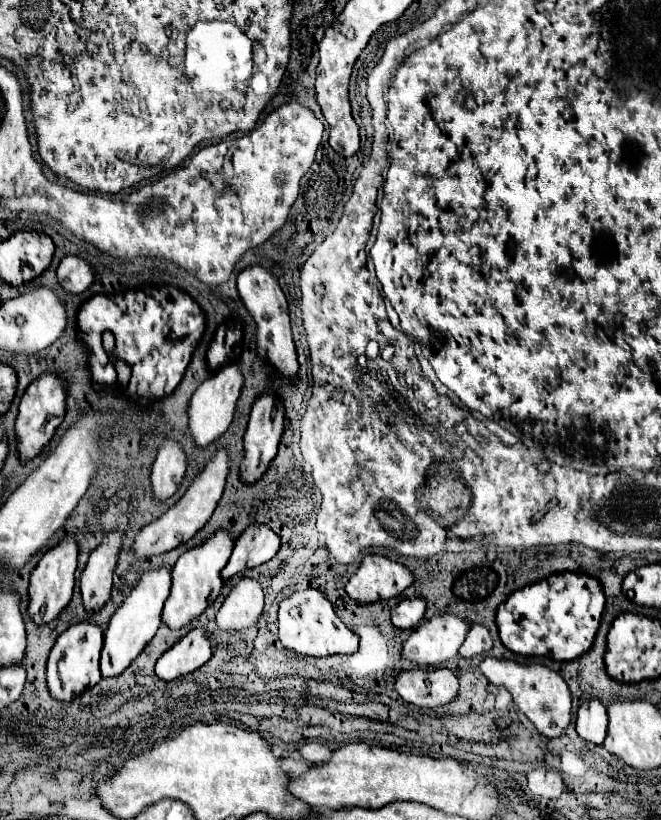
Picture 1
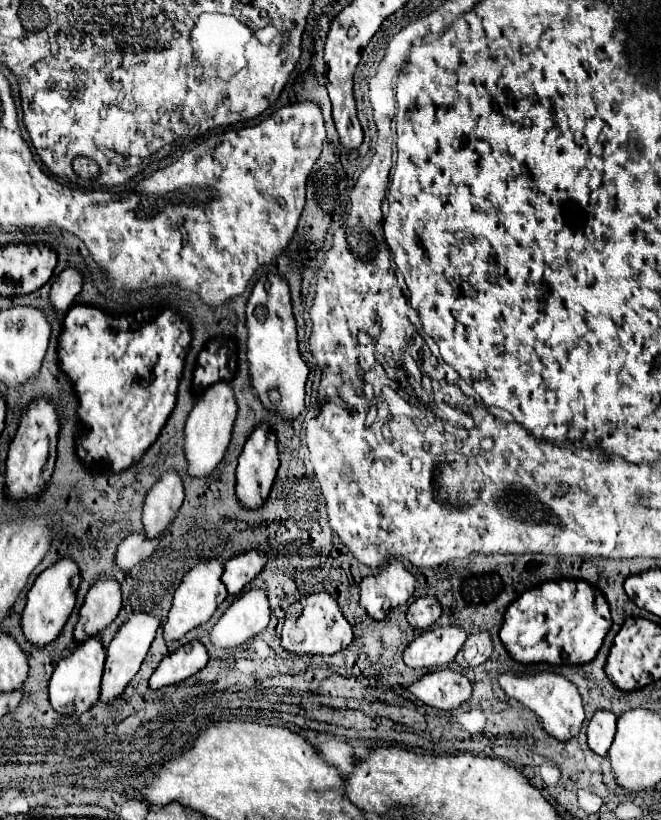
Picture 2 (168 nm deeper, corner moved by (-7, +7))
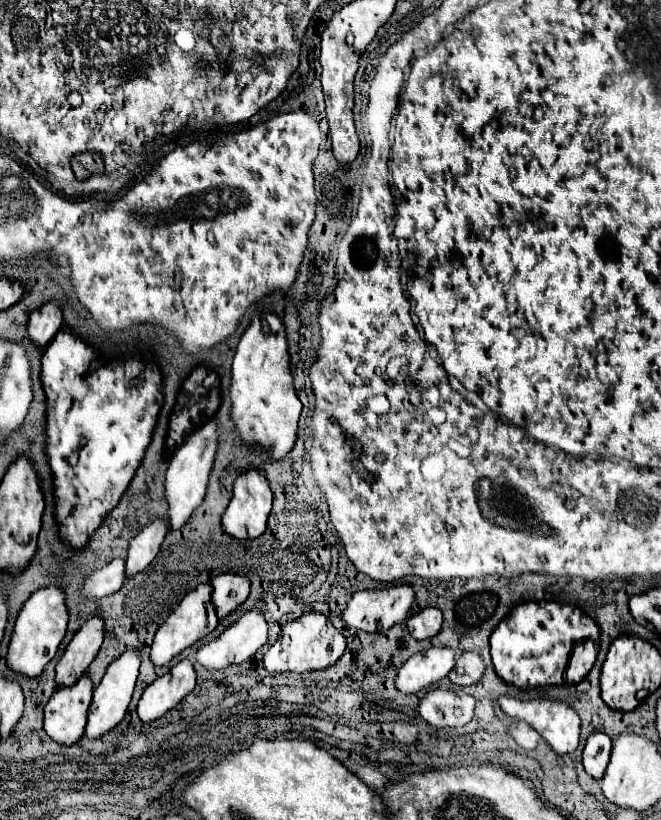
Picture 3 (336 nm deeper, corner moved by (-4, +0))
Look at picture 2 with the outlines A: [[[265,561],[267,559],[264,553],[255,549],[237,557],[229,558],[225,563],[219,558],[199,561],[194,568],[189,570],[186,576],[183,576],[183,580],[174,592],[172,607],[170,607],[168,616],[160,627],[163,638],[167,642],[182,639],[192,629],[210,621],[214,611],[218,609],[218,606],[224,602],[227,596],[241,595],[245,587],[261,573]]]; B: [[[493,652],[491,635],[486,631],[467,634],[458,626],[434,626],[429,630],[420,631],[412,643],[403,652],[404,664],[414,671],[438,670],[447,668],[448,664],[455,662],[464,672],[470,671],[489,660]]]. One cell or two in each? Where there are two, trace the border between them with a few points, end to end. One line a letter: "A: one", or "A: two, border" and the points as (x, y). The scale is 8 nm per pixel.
A: two, border (224, 563), (220, 580), (225, 586), (225, 591), (228, 595)
B: two, border (468, 634), (461, 648), (455, 654), (455, 661)

